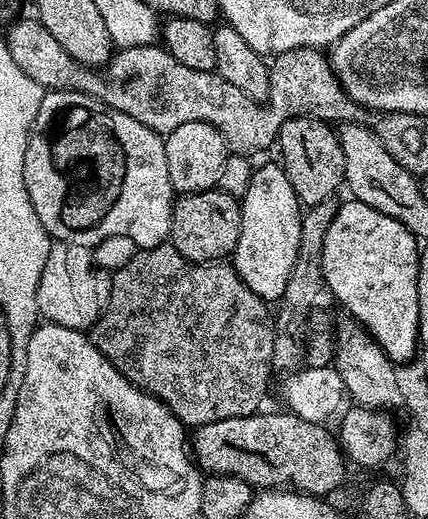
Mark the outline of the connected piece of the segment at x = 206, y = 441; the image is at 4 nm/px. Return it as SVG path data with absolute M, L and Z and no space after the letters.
M258 411L250 417L235 419L219 419L215 423L196 426L191 433L191 456L198 469L206 474L222 473L247 482L261 491L283 489L312 493L324 498L325 493L333 493L345 481L345 465L347 458L341 451L341 442L332 432L325 430L324 424L308 421L288 411L281 413L265 413Z

